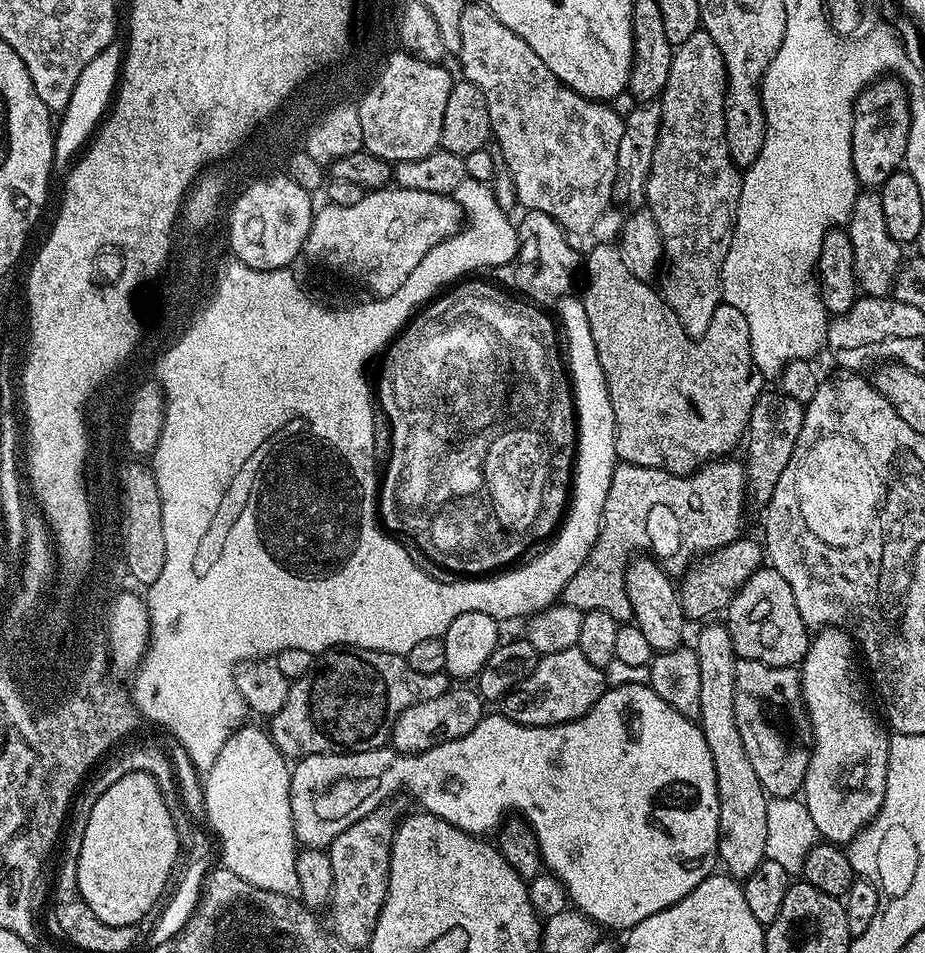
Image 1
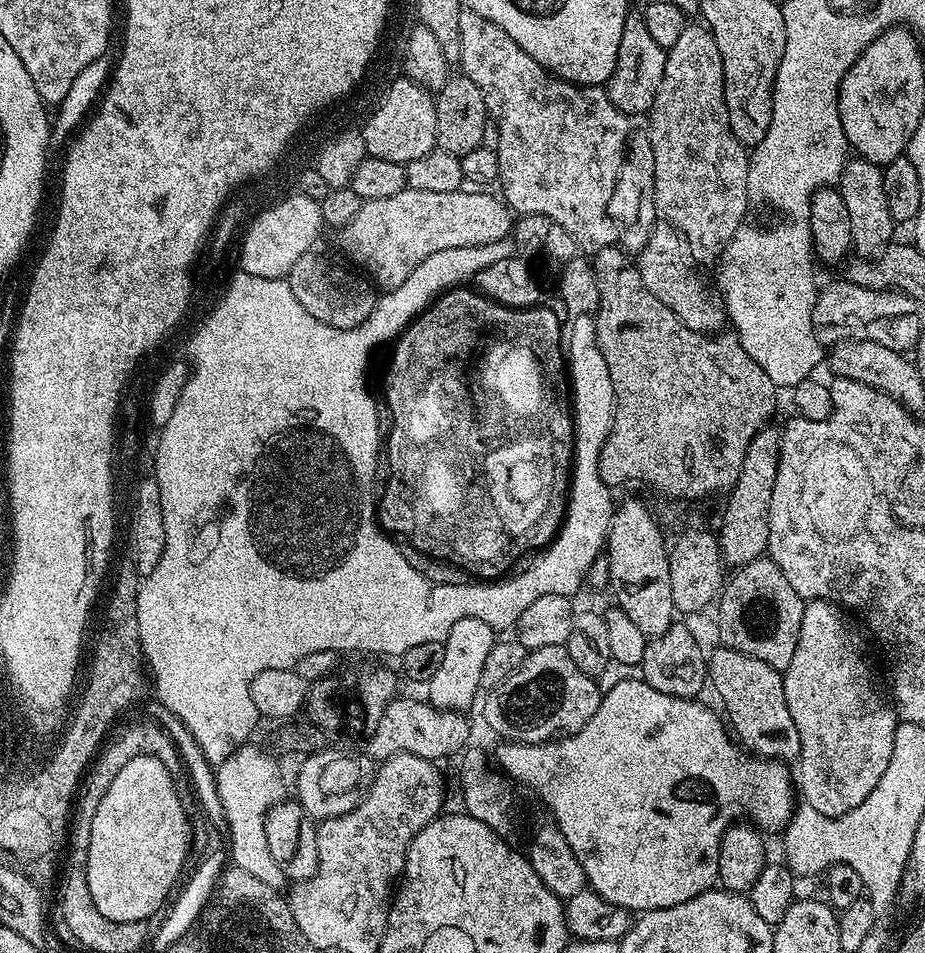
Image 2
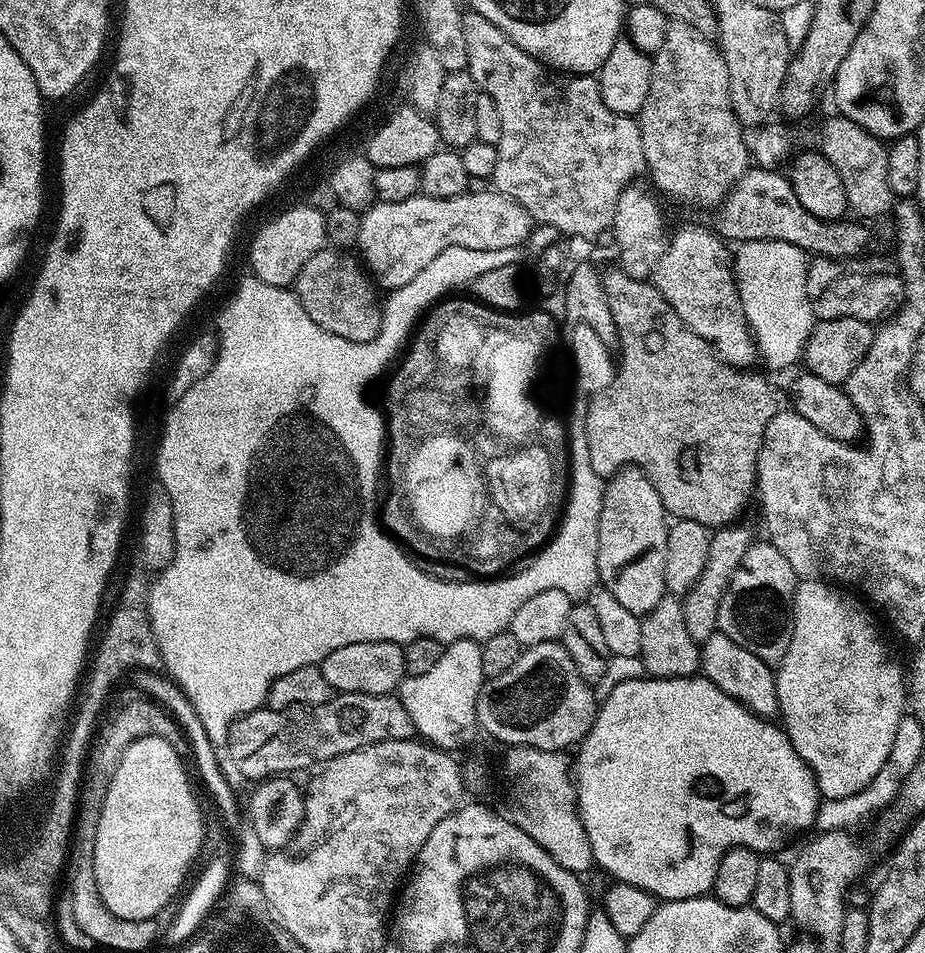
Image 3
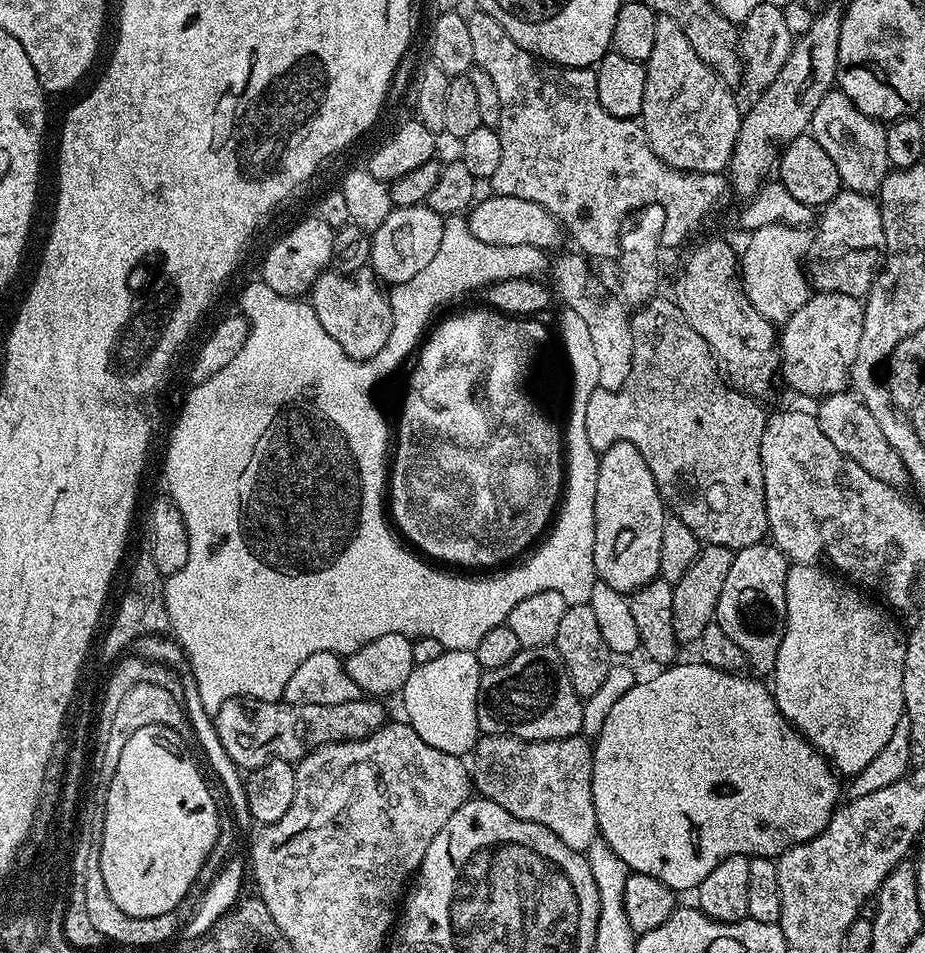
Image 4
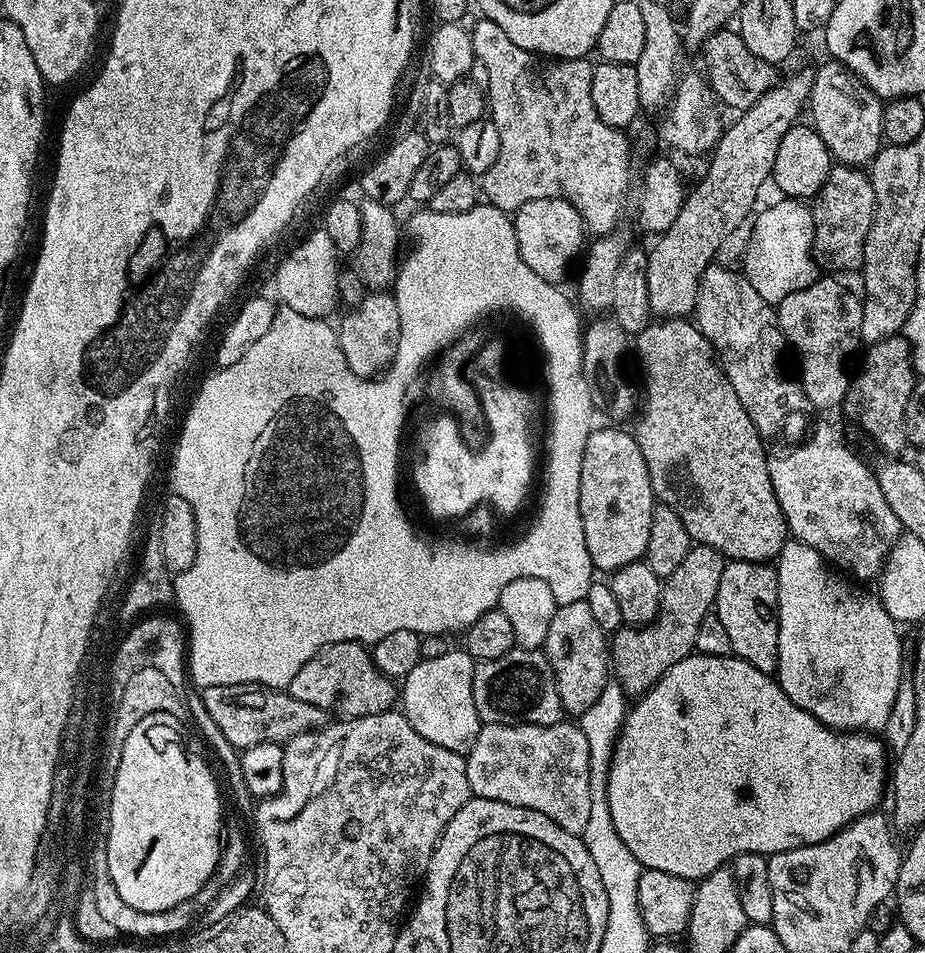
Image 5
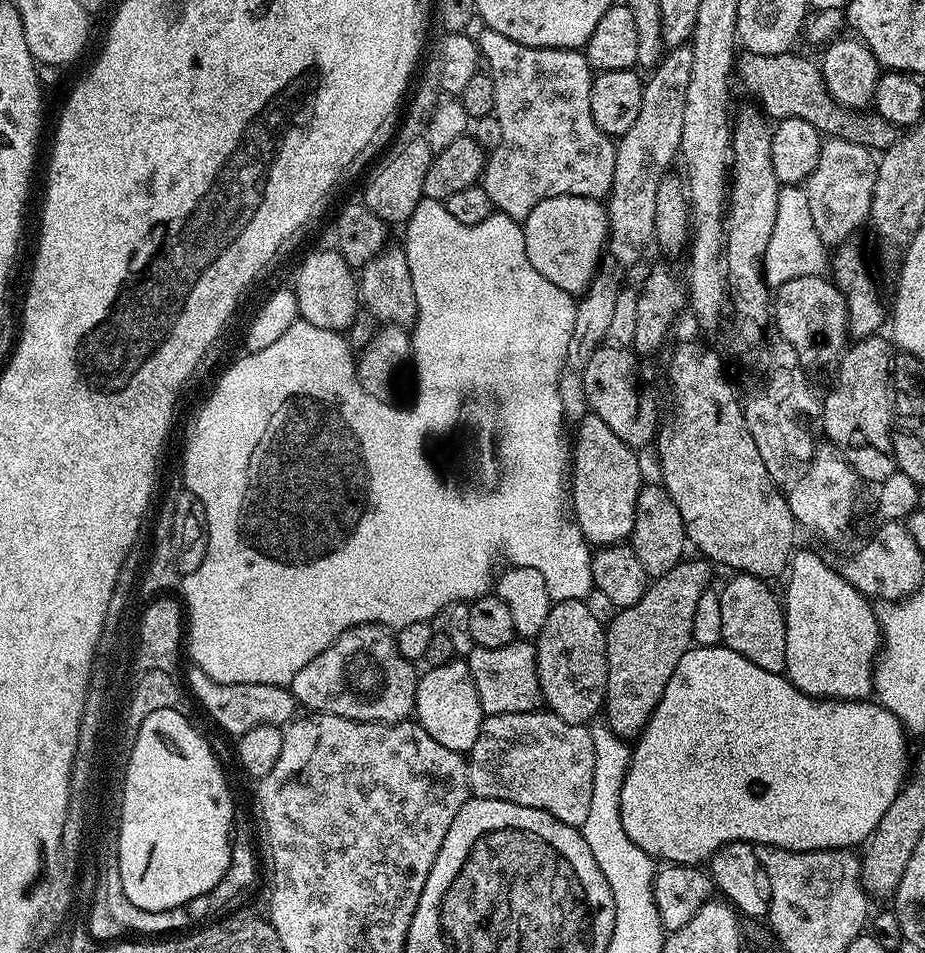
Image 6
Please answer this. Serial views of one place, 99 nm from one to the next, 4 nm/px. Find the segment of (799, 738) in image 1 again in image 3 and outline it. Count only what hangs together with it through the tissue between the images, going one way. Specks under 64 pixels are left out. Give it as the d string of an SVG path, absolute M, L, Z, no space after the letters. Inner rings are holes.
M717 630L700 644L700 672L707 680L714 682L718 690L746 706L755 716L772 718L779 713L780 703L773 665L762 662L762 658L750 654L750 650L738 646L738 642L734 642L734 638L724 632Z

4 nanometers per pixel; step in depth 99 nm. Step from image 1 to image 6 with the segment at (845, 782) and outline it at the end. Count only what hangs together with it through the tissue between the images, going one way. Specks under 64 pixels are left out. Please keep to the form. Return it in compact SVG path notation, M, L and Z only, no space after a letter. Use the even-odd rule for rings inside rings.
M804 548L793 551L792 559L788 561L786 577L788 576L788 589L782 592L782 603L784 606L784 621L786 622L786 666L784 672L788 681L798 690L802 690L807 696L815 696L817 700L863 700L873 695L872 670L876 662L876 657L880 651L882 637L880 634L880 623L876 617L876 608L873 601L867 596L863 596L857 588L846 578L841 576L835 567L832 568L816 553Z

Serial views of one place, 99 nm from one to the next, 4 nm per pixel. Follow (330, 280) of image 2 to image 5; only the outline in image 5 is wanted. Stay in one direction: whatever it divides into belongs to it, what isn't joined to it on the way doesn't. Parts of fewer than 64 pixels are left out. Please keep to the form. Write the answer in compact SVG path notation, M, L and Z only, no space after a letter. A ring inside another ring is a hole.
M372 290L360 306L344 312L344 321L338 324L338 347L354 374L376 378L391 364L402 330L401 311L395 295L386 290Z

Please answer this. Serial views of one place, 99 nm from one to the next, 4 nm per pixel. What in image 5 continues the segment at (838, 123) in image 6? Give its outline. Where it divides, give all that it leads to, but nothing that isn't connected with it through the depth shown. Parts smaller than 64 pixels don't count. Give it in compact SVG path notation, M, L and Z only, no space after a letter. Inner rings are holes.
M721 30L708 39L702 49L704 64L708 67L706 80L712 89L712 95L721 105L735 110L754 106L764 94L778 82L777 65L768 64L758 54L750 54L746 42L742 42L739 31Z

